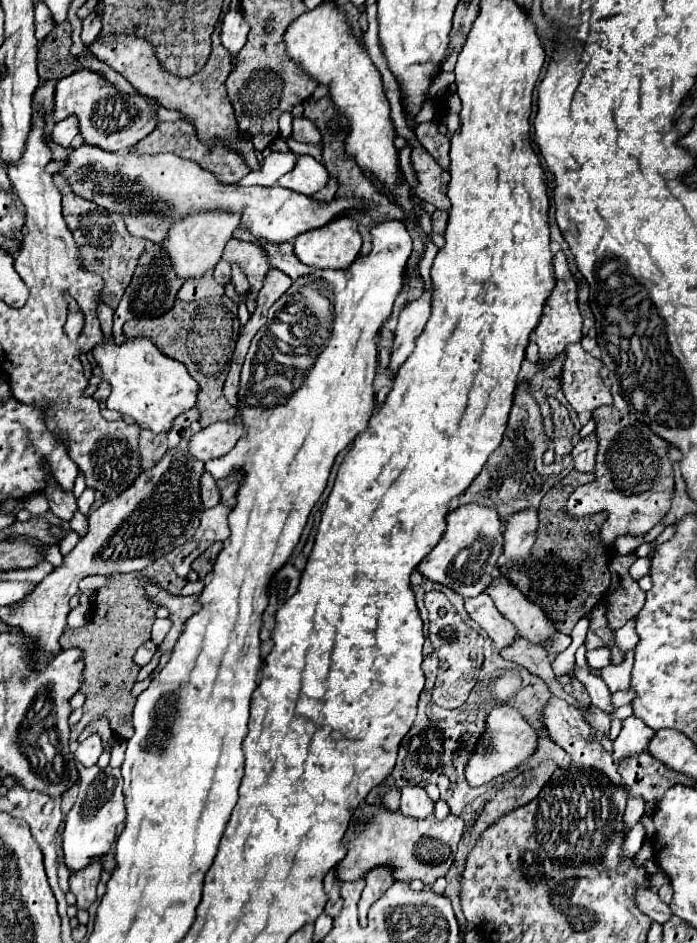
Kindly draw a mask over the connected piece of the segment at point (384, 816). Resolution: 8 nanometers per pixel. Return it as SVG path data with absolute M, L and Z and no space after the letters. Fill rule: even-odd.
M361 803L343 837L347 855L335 867L337 879L341 883L359 881L373 867L389 867L395 881L409 883L413 879L421 879L423 885L431 885L435 879L445 877L453 865L463 827L463 819L455 815L449 815L443 821L437 821L435 817L413 819L401 811L389 811L385 805Z

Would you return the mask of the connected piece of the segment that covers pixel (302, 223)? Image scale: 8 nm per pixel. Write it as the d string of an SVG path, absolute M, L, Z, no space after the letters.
M83 143L71 149L63 169L59 171L63 179L69 181L75 195L97 203L107 211L117 211L119 215L129 213L157 213L171 221L181 221L193 213L205 211L225 211L239 213L239 227L247 229L257 241L285 243L295 239L295 235L317 229L329 223L333 217L341 215L347 207L355 207L355 201L339 199L333 203L317 203L311 197L295 193L291 189L273 187L241 187L221 183L207 169L197 167L195 161L177 157L173 153L157 155L137 155L131 149L125 151L105 151Z

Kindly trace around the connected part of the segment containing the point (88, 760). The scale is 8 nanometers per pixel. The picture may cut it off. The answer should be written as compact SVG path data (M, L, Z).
M97 733L89 735L83 743L79 743L77 751L75 751L75 757L85 765L85 767L93 767L99 759L99 755L103 753L103 741Z

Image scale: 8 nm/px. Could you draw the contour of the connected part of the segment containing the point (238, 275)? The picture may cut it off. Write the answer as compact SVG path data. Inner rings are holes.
M237 264L231 265L231 281L239 294L243 294L249 290L249 283L245 274L241 271Z

